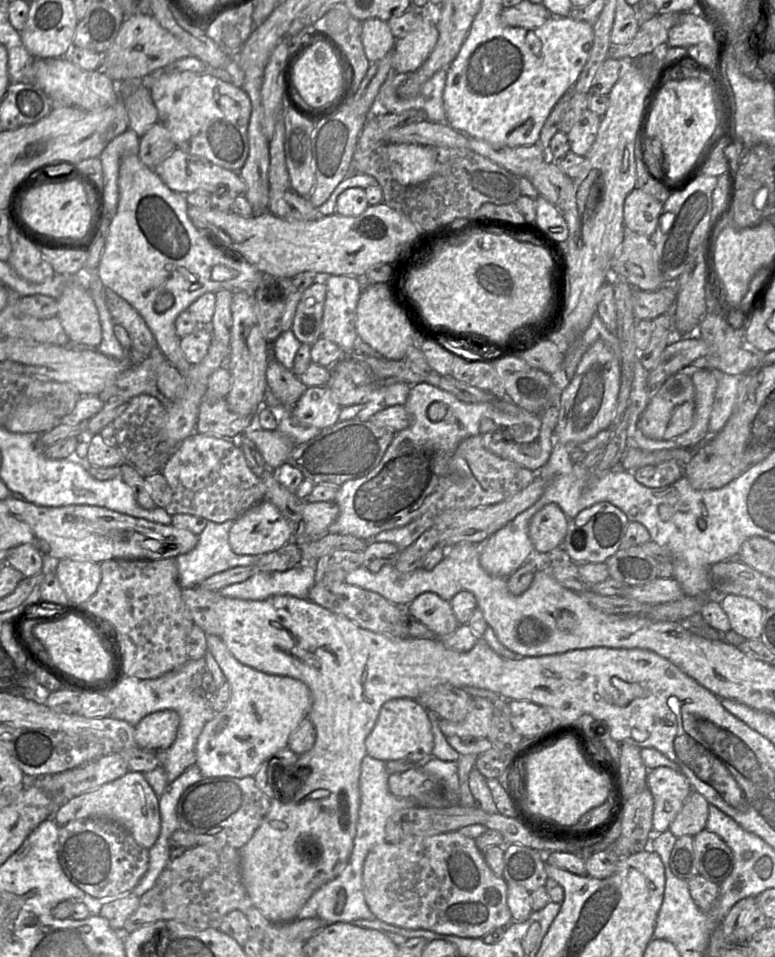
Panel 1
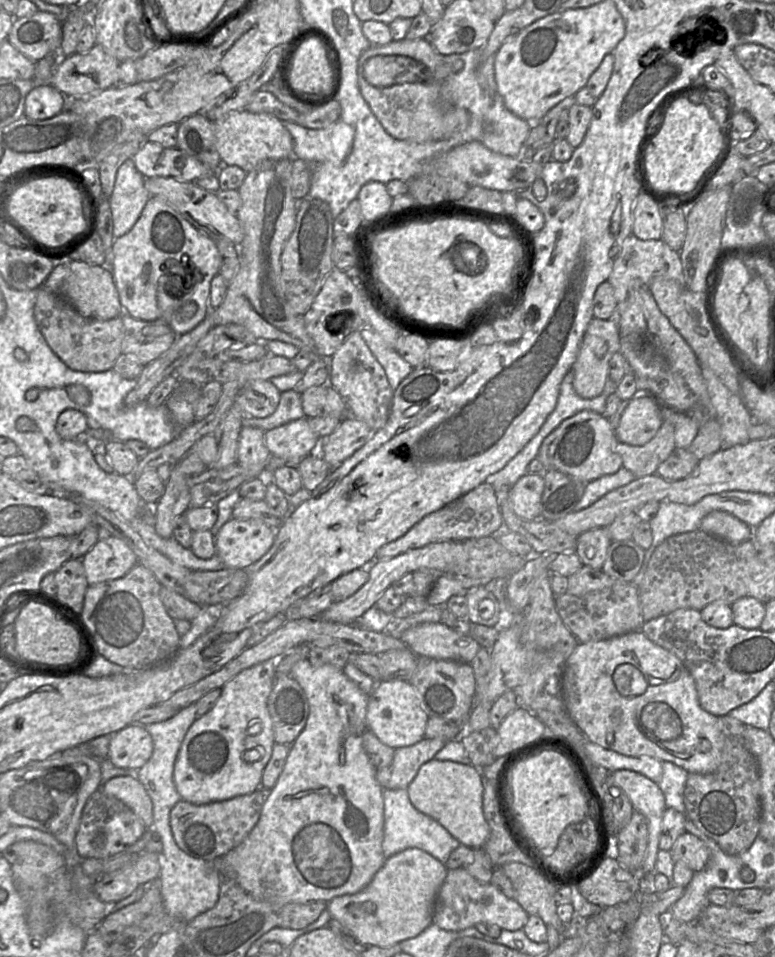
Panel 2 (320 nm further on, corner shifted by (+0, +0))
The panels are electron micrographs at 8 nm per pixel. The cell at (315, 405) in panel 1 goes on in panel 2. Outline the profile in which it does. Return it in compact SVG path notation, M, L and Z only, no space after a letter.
M307 417L265 431L265 444L271 456L294 466L317 452L321 442L311 429Z

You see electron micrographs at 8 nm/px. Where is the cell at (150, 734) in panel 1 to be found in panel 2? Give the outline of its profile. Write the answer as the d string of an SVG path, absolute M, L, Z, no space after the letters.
M130 724L112 735L107 759L115 766L139 770L151 758L153 740L142 725Z

